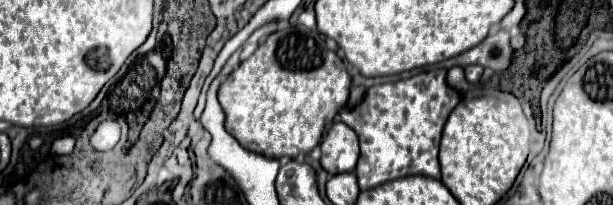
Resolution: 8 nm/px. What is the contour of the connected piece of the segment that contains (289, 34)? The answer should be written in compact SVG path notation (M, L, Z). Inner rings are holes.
M290 26L270 34L266 42L230 74L218 90L218 100L226 112L226 130L244 148L272 158L296 158L298 154L308 154L320 144L326 124L332 122L338 110L348 102L350 86L352 78L346 72L342 58L326 46L326 36L306 26Z

